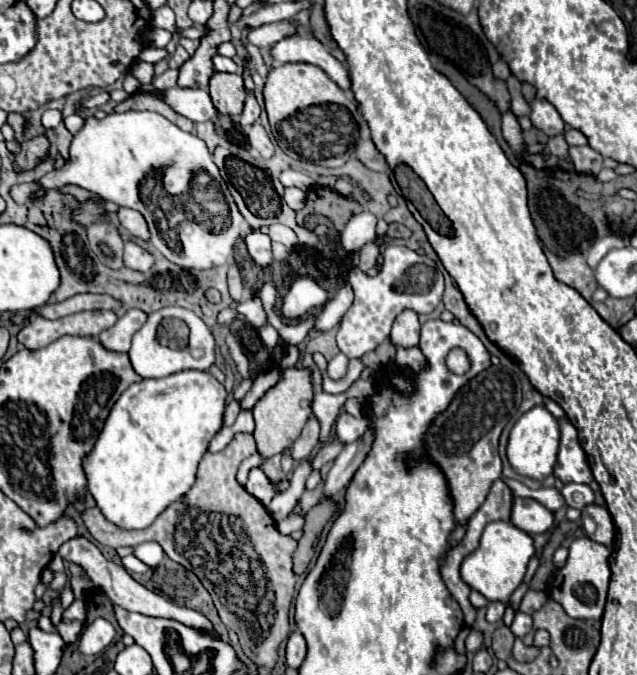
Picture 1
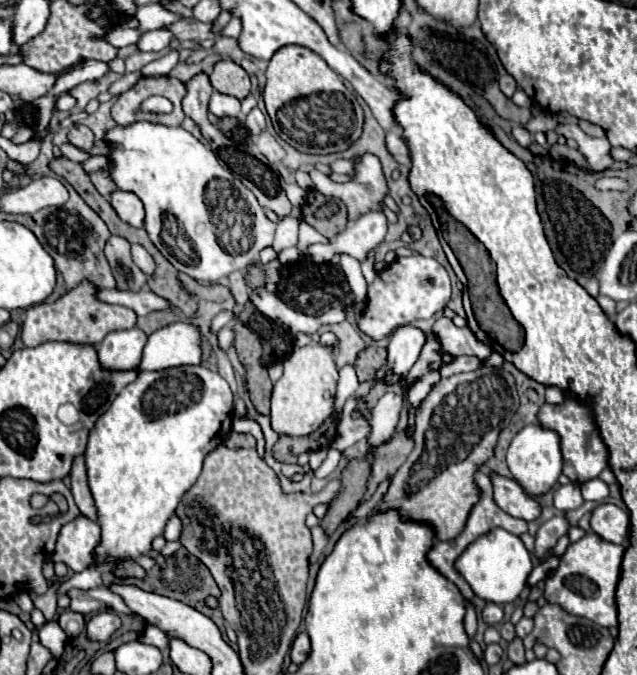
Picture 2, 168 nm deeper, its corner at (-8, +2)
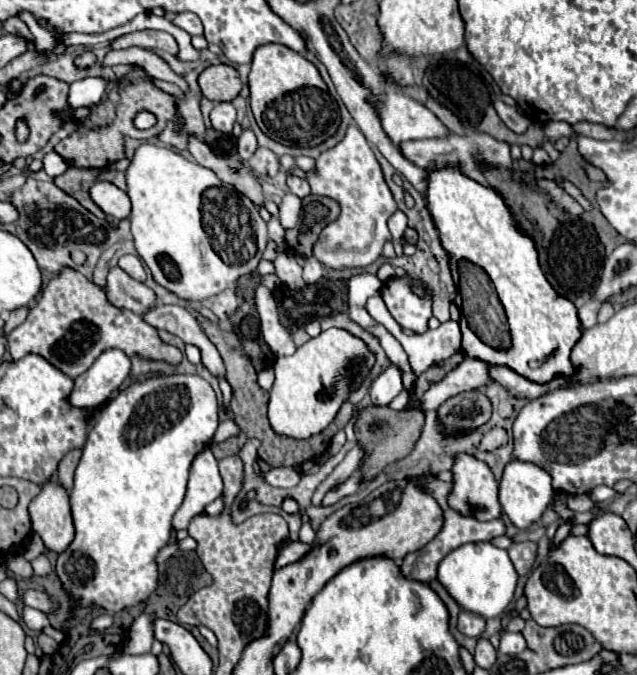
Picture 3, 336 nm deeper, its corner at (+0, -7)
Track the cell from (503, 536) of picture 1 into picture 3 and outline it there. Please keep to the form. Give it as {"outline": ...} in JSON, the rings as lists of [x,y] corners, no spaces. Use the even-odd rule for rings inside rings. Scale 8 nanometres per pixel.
{"outline":[[[472,543],[454,549],[438,565],[438,581],[450,593],[450,597],[468,613],[480,615],[484,619],[498,617],[514,597],[516,589],[516,569],[504,549],[492,543]]]}

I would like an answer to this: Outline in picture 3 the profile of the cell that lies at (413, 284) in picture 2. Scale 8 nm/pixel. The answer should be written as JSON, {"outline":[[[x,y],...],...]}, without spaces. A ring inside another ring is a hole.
{"outline":[[[408,275],[392,277],[384,283],[382,297],[400,327],[412,333],[424,333],[428,331],[428,319],[432,317],[432,301],[428,295],[414,295],[410,291],[410,283],[412,279]]]}

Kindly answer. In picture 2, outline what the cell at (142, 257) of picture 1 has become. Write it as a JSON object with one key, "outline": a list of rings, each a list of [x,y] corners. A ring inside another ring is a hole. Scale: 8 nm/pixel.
{"outline":[[[132,244],[132,260],[134,264],[146,274],[146,276],[152,276],[156,264],[154,264],[154,258],[140,246],[140,244]]]}

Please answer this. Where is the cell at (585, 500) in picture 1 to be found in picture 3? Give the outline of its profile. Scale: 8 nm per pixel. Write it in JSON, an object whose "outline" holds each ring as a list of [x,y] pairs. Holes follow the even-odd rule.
{"outline":[[[598,485],[596,489],[592,489],[592,493],[590,493],[590,497],[592,497],[592,501],[594,503],[602,503],[602,501],[610,501],[610,499],[614,499],[618,493],[612,489],[612,487],[606,487],[606,485]]]}

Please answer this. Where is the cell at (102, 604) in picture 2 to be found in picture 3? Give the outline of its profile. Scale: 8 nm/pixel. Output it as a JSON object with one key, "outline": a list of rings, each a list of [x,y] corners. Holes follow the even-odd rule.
{"outline":[[[26,589],[24,597],[22,597],[22,603],[28,605],[28,607],[34,607],[34,609],[40,609],[44,613],[48,613],[48,611],[54,609],[54,605],[48,599],[48,595],[44,591],[38,591],[38,589]]]}

